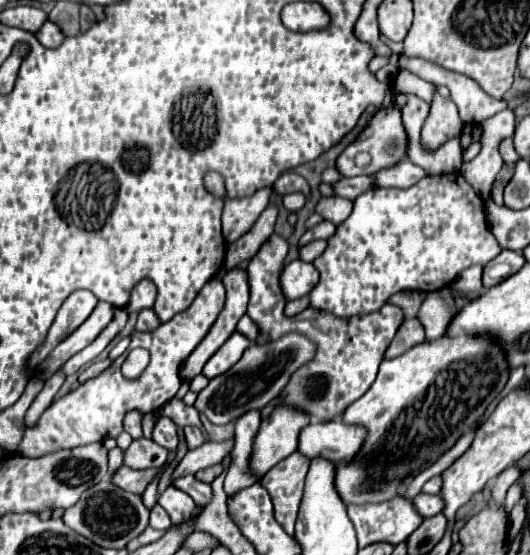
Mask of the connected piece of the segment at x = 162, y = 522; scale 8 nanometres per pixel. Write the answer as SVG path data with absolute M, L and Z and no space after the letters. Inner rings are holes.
M155 505L153 507L153 511L151 511L151 523L149 523L153 529L161 529L161 531L165 531L165 529L169 529L173 523L171 523L171 519L167 517L167 513L165 513L165 509L161 507L161 505Z

